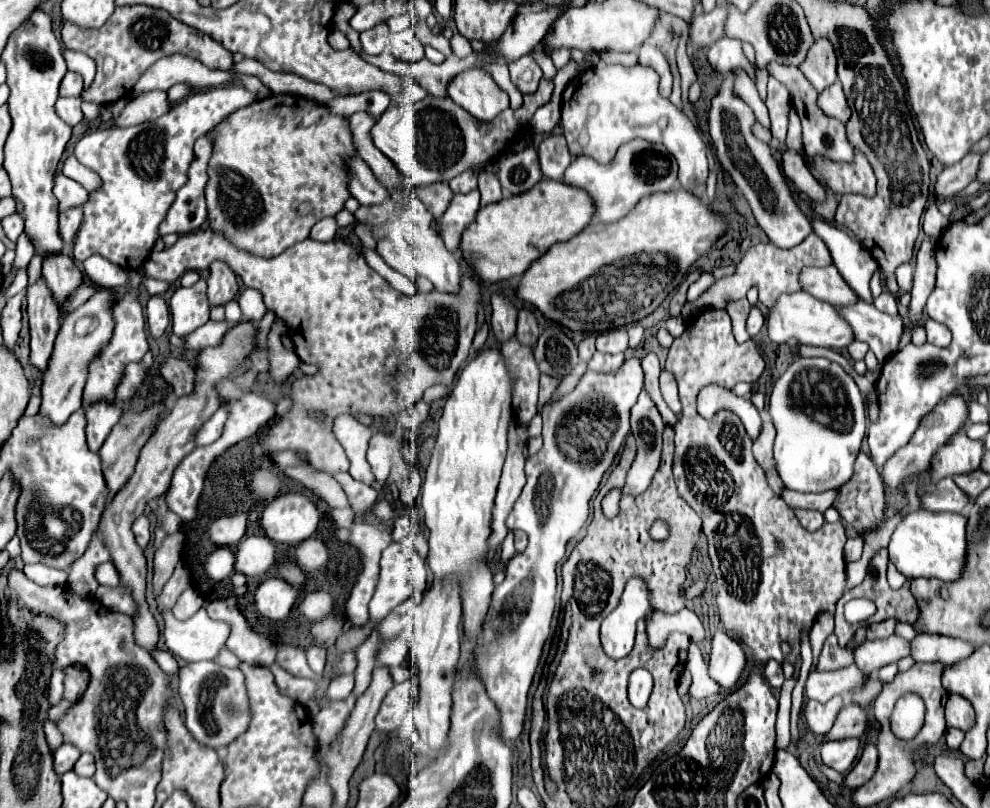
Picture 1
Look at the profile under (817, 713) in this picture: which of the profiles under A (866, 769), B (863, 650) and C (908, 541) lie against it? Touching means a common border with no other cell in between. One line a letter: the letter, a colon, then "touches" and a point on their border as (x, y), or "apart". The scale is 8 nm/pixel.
A: apart
B: apart
C: apart

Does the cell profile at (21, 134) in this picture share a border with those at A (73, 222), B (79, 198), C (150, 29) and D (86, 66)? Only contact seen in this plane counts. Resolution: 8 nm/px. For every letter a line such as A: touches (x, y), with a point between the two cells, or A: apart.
A: touches (59, 232)
B: touches (55, 195)
C: touches (60, 41)
D: touches (64, 59)

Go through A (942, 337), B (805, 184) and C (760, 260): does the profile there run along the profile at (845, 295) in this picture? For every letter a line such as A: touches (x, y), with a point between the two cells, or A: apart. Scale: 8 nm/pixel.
A: apart
B: apart
C: touches (806, 268)

